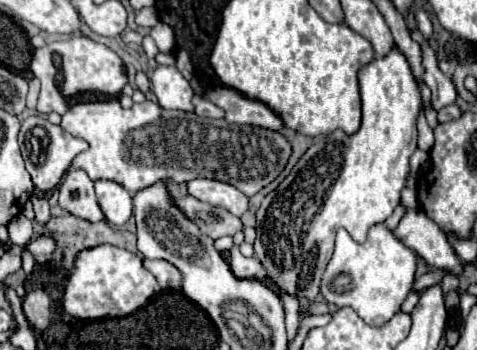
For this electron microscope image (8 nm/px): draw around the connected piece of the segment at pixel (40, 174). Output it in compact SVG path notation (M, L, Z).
M32 115L32 117L26 117L22 121L22 129L20 129L20 135L18 139L24 141L24 135L26 131L30 131L32 127L44 127L50 135L50 147L48 147L48 153L46 153L46 161L42 165L34 165L30 159L26 161L26 167L28 167L28 173L32 175L32 181L38 189L42 191L52 191L64 177L64 173L68 171L72 159L82 153L84 149L88 149L86 141L66 133L60 125L52 125L46 117L42 115Z

